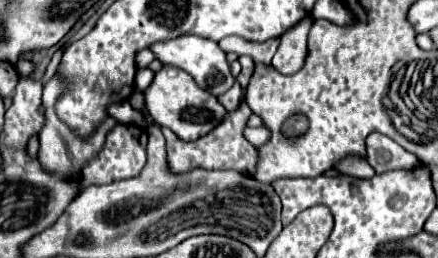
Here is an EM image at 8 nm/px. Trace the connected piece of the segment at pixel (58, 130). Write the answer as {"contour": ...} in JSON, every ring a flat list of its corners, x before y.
{"contour":[[53,77,53,79,43,87,45,125,43,125,41,131,39,131,39,141,41,141,41,147,39,147,39,163,41,163,41,167,43,167,47,173,53,173,53,175,57,175,57,177,61,177,61,179,75,179,75,177,79,177,83,165,89,163,91,159,95,159,95,155,99,155,101,147,105,145,105,137,107,137,107,133,117,125,117,119,113,119,113,117,105,119,105,121,97,127,97,131,95,131,87,141,79,141,79,139,69,131,69,127,67,127,65,123,61,123,59,117,53,113,53,105,55,105,55,101,57,101,57,97,59,97,61,91,63,91,63,85,61,85,61,81,59,81,57,77]]}

